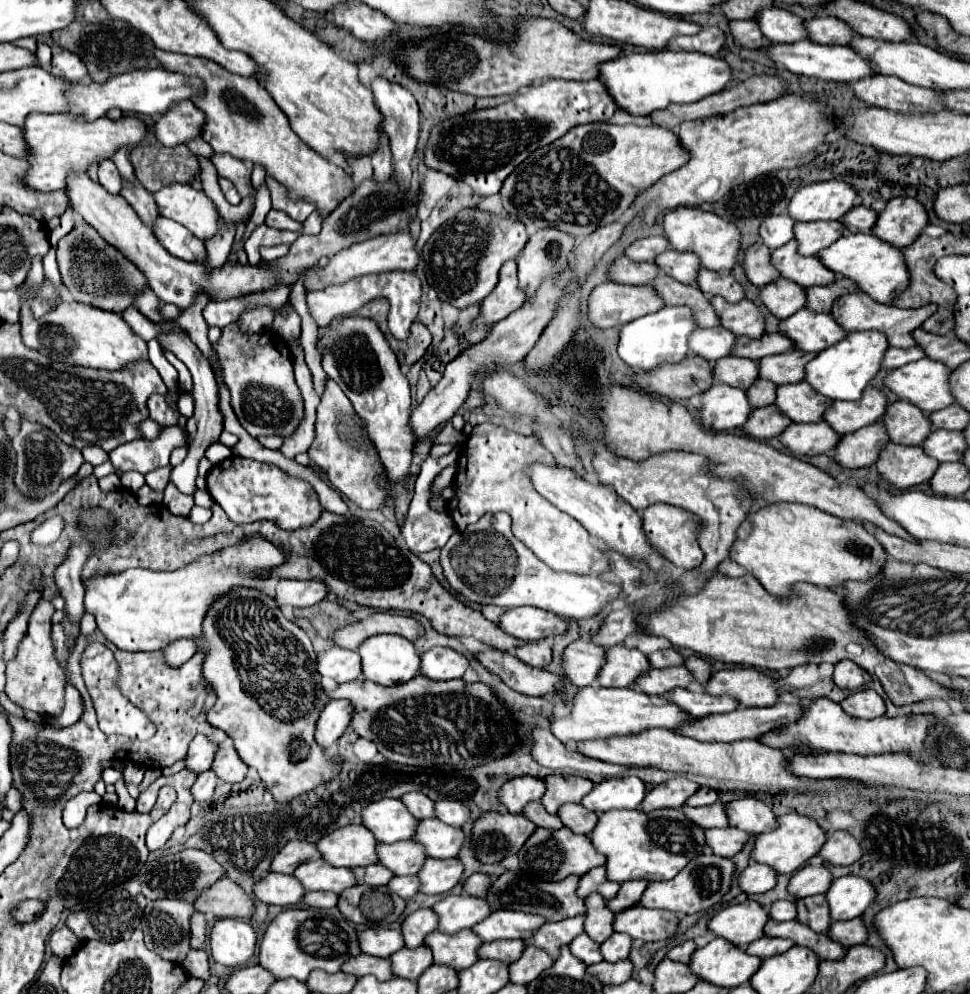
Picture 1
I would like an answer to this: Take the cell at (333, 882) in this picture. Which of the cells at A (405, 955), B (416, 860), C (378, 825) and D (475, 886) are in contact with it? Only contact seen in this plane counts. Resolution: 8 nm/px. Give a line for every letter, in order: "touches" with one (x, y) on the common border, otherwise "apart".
A: apart
B: apart
C: apart
D: apart

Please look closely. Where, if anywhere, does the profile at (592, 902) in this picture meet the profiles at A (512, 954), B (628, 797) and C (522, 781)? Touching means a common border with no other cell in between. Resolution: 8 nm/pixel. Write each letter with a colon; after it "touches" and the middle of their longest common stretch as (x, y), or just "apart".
A: apart
B: apart
C: apart

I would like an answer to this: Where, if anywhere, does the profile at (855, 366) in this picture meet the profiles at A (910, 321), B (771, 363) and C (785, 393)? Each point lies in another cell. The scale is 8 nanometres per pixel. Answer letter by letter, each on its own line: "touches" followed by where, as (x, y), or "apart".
A: touches (875, 331)
B: touches (805, 366)
C: touches (816, 391)

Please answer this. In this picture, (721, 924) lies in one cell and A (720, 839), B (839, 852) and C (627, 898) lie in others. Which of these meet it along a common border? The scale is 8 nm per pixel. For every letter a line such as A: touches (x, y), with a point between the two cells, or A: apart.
A: apart
B: apart
C: apart

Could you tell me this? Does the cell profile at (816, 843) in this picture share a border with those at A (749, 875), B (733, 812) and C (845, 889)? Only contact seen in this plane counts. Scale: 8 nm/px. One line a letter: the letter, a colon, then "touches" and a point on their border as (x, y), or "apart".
A: touches (766, 866)
B: touches (769, 831)
C: apart

